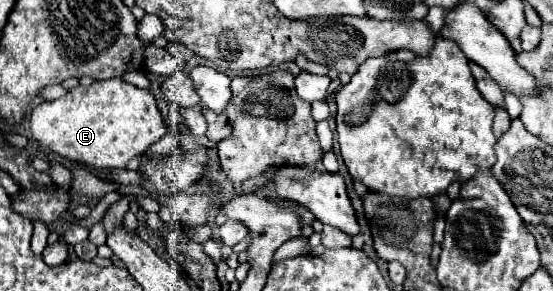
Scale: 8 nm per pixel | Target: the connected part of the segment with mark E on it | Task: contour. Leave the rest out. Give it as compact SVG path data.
M121 78L77 86L59 100L41 102L31 112L33 140L57 156L97 170L125 168L131 158L145 154L149 146L165 134L167 126L157 110L153 94L131 86Z

